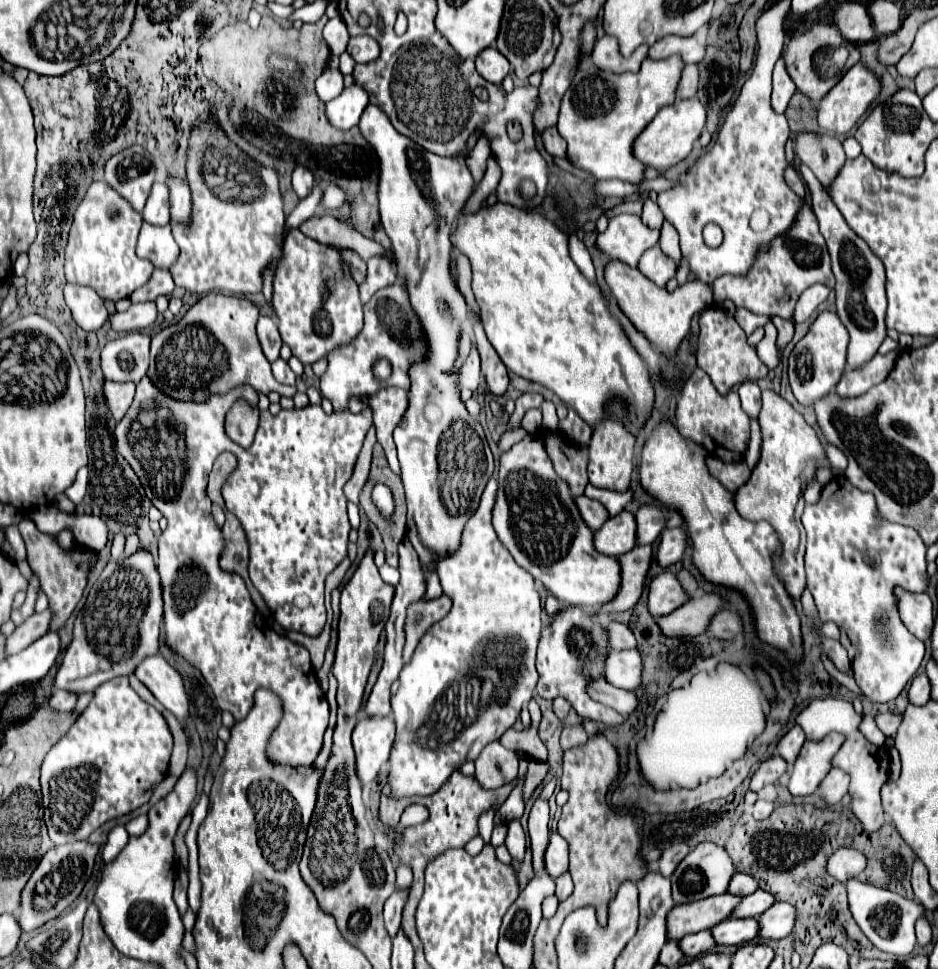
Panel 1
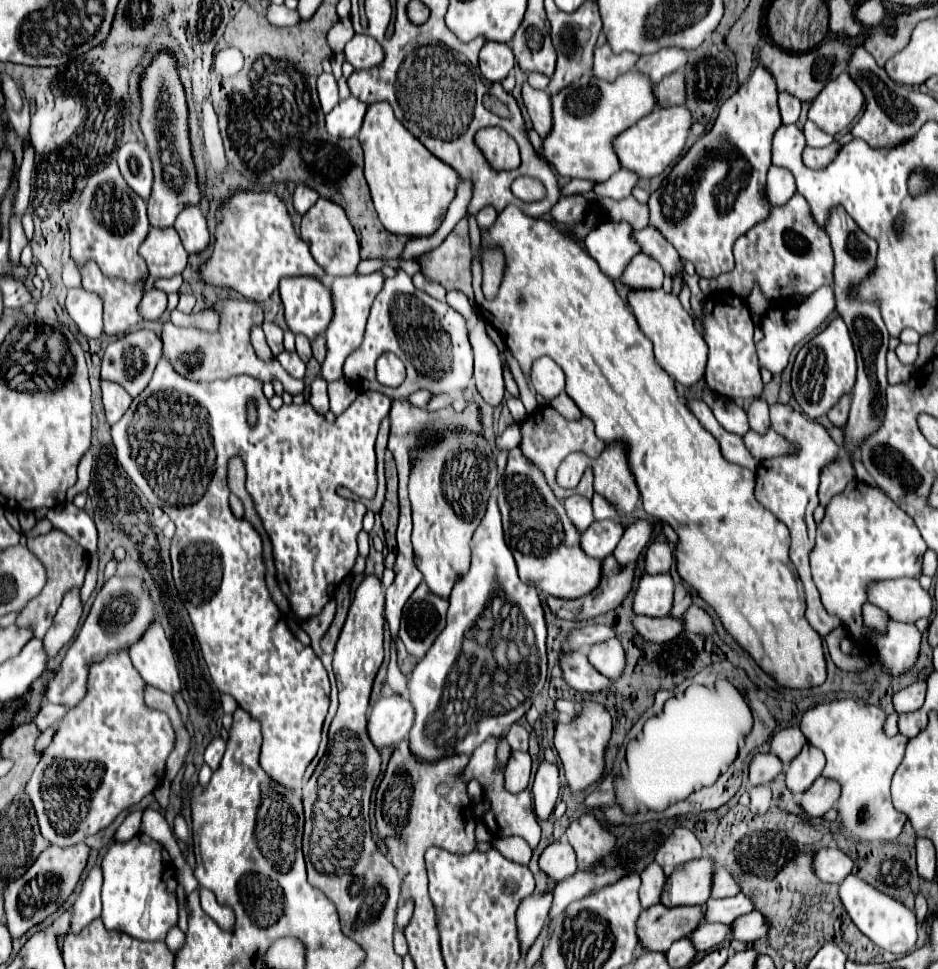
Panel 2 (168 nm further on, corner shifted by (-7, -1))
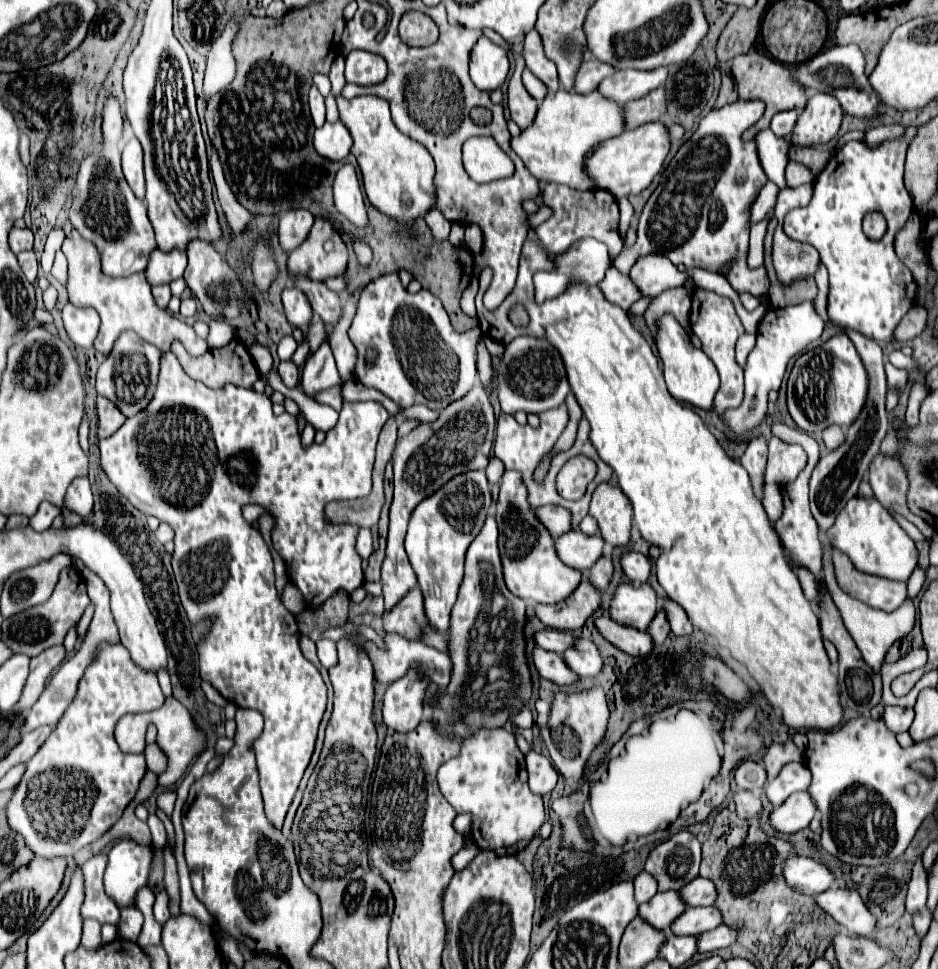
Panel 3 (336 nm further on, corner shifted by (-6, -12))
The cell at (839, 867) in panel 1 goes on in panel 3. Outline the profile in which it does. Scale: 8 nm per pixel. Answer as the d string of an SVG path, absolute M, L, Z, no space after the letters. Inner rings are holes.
M803 856L787 858L787 864L783 866L783 878L793 890L809 896L825 892L835 882L835 876L829 868L815 862L813 858Z

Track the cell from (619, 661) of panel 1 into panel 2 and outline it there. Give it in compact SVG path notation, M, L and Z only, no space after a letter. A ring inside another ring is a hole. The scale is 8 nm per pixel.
M610 639L606 643L594 645L588 653L588 659L602 675L606 675L610 679L616 679L616 677L620 677L620 673L624 673L626 653L618 639Z

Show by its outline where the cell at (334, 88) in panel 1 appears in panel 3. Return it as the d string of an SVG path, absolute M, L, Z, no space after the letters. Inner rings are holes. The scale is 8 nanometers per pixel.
M315 86L309 90L309 110L311 110L311 118L313 118L315 128L321 128L325 124L325 102Z

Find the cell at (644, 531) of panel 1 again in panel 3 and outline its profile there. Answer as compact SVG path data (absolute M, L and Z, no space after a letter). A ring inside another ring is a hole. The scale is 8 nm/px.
M607 556L607 558L599 558L599 560L597 560L587 572L583 572L583 574L589 578L591 586L601 592L601 590L607 588L609 580L611 580L611 576L613 576L613 562L611 562L609 556Z

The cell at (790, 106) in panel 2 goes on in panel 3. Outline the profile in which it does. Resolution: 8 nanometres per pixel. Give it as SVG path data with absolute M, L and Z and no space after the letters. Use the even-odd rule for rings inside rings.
M781 112L781 114L775 114L773 120L771 120L771 130L775 136L781 136L781 138L787 138L793 130L797 122L797 112Z

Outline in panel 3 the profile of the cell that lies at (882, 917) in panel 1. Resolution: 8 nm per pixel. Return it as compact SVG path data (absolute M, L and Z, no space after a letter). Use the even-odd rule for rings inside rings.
M829 888L821 896L815 896L815 904L851 934L871 936L875 930L875 918L855 890Z

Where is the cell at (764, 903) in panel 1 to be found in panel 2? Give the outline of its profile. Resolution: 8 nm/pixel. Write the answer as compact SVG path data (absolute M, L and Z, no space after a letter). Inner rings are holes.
M738 893L730 899L710 899L706 903L706 921L714 923L732 923L736 917L752 913L754 905L750 897L744 897L744 893Z

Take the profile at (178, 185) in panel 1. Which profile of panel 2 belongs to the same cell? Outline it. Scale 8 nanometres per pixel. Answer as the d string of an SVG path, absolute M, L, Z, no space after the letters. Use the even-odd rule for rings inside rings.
M188 205L176 217L174 229L178 231L188 253L202 253L210 245L210 231L204 213L196 205Z

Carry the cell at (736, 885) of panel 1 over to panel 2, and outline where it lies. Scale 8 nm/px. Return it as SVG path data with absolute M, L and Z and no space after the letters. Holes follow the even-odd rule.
M716 867L714 871L714 885L712 885L712 897L714 899L724 899L724 897L734 897L738 895L742 889L740 885L734 881L734 877L730 877L730 873L724 867Z

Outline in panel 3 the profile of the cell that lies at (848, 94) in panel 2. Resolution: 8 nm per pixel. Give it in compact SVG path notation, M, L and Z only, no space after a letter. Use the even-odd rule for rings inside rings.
M815 94L809 98L805 110L801 112L793 132L793 146L813 146L829 142L843 120L843 108L831 94Z

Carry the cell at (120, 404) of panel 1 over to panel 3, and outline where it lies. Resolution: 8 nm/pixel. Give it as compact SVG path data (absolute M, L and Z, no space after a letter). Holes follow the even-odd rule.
M99 396L97 398L97 416L99 416L99 428L97 428L97 438L107 438L111 436L119 426L123 426L125 418L119 412L119 408L115 408L115 404L111 404L107 398Z

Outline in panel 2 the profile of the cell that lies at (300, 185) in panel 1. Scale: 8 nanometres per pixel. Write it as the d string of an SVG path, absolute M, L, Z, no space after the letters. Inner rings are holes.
M298 185L294 191L294 209L304 215L318 201L318 197L320 195L314 189L308 189L306 185Z

